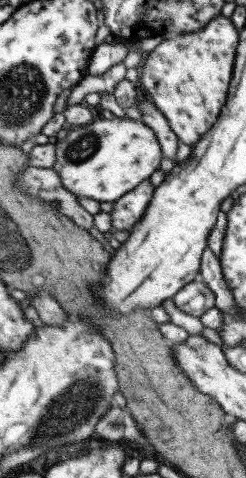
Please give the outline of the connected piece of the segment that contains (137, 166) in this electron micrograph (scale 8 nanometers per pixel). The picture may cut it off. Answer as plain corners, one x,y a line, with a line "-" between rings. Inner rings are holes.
98,119
87,126
73,126
67,137
54,140
56,145
55,164
52,169
59,175
60,183
76,197
95,199
100,203
113,203
125,196
129,191
135,190
139,183
150,179
155,170
160,168
162,150
155,133
145,123
132,119

